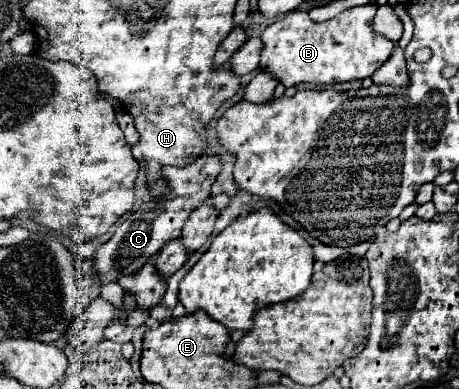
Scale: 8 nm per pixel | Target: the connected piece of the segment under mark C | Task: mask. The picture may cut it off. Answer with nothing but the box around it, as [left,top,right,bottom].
[95,157,221,283]

